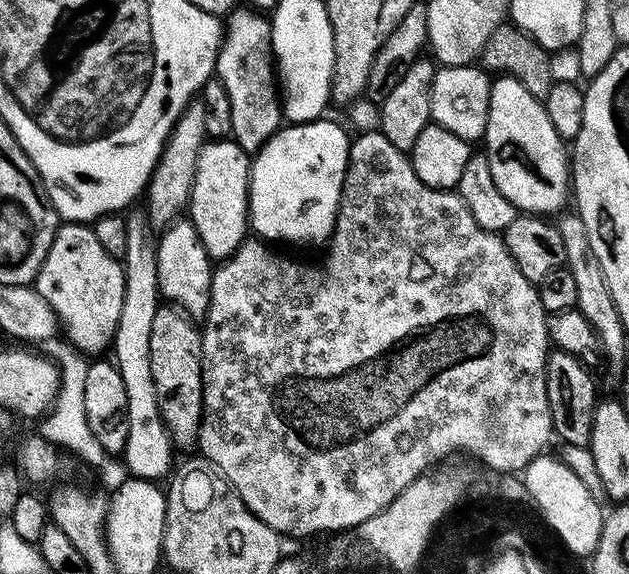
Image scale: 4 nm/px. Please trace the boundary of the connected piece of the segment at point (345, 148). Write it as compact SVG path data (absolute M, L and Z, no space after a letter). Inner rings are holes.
M329 119L282 127L252 157L249 169L249 227L260 239L266 242L286 240L289 244L309 244L314 240L324 245L332 236L341 201L341 187L349 165L351 136Z

